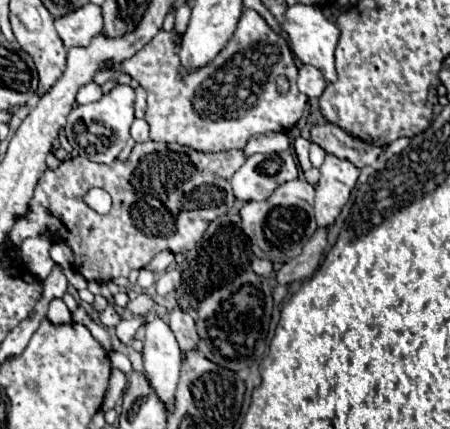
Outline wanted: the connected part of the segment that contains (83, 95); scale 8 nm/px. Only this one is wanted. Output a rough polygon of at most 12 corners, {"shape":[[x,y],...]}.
{"shape":[[87,82],[77,92],[79,104],[99,100],[101,86]]}

